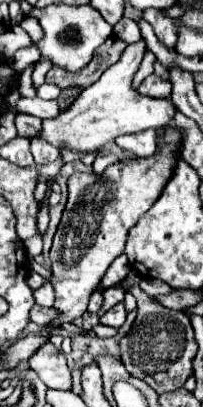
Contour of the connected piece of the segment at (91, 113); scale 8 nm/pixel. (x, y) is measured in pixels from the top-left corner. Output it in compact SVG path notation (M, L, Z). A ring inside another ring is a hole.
M145 40L129 44L123 50L117 64L109 66L109 70L105 70L95 84L85 88L67 110L59 112L59 116L55 118L43 120L41 130L33 138L41 138L51 146L67 148L77 154L89 154L89 152L99 152L105 144L113 142L121 134L167 126L167 122L175 114L173 102L141 96L137 90L133 90L133 76L137 72L137 64L141 64L143 60L145 50L147 50Z

